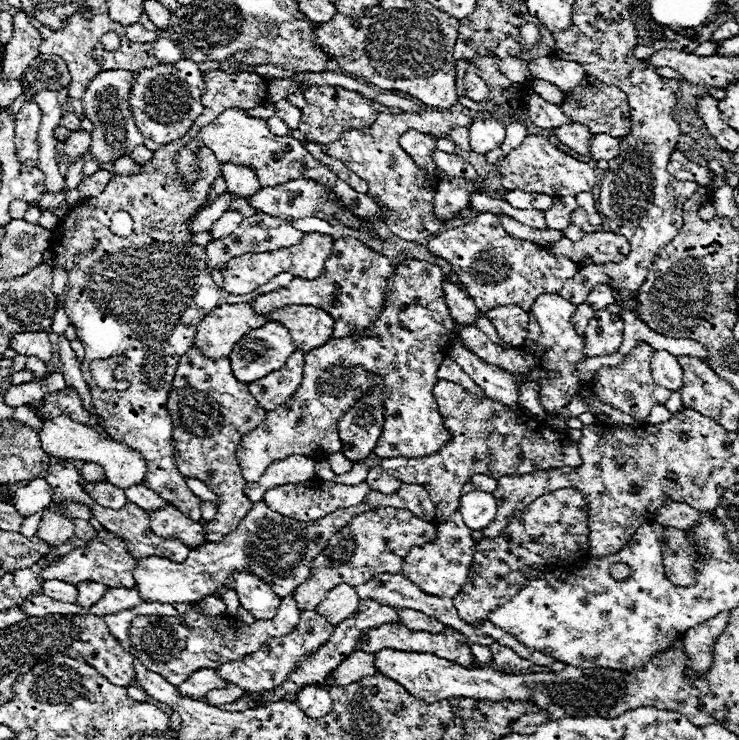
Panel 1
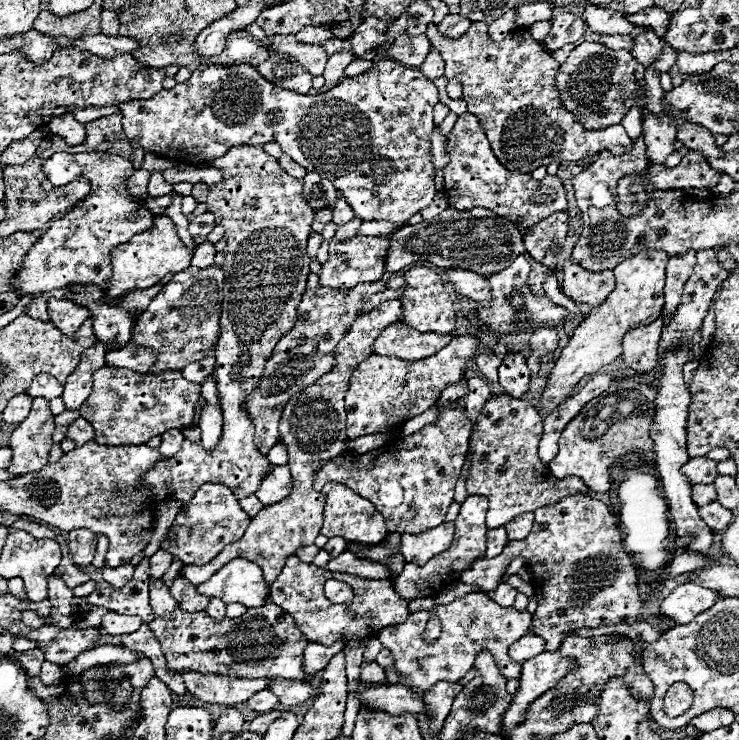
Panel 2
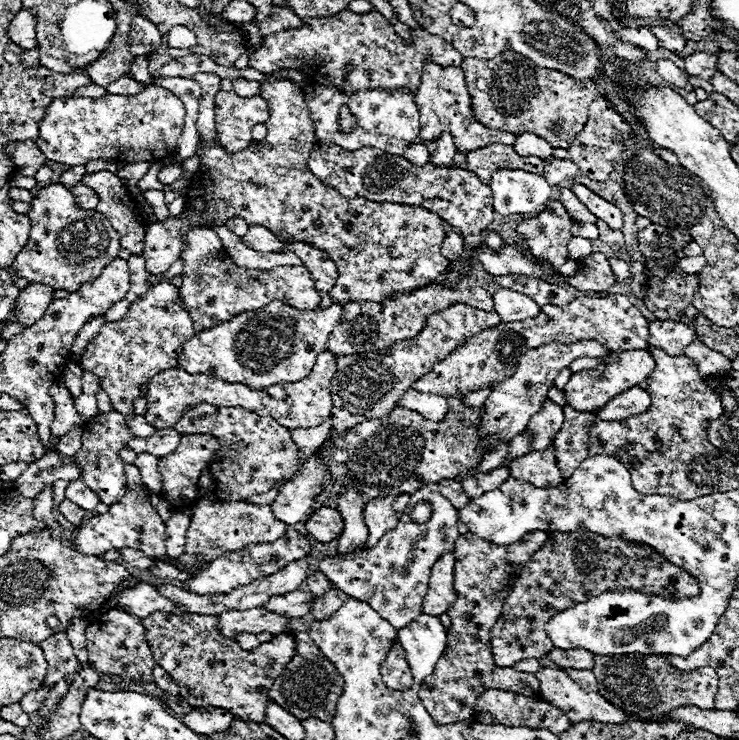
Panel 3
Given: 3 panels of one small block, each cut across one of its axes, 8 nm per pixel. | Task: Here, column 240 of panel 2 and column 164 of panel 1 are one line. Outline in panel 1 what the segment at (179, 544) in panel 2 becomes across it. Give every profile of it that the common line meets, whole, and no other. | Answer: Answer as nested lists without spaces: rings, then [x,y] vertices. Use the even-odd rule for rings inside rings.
[[[166,506],[158,512],[150,514],[150,528],[158,536],[172,536],[182,540],[190,548],[198,548],[204,542],[204,528],[190,520],[186,514],[182,514],[176,506]]]

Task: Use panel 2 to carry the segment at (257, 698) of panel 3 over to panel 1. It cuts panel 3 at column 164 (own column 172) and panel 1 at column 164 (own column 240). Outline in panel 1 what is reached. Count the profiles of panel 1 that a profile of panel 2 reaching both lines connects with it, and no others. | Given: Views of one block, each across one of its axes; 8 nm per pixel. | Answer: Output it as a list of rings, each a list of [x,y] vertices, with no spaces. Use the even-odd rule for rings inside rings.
[[[286,596],[278,614],[272,620],[256,620],[254,624],[244,624],[232,616],[202,616],[198,612],[200,602],[186,610],[182,616],[136,616],[128,628],[130,642],[136,650],[138,660],[152,672],[164,676],[170,684],[182,684],[198,668],[218,668],[228,660],[238,660],[246,654],[256,652],[270,638],[282,638],[294,630],[300,620],[300,610],[292,596]]]

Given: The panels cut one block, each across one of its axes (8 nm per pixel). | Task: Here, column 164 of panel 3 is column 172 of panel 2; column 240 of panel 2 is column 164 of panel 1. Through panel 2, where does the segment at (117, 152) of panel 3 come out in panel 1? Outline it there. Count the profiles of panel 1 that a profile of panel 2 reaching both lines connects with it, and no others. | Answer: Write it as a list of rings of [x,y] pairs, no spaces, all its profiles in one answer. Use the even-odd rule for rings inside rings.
[[[180,60],[178,64],[158,64],[144,68],[134,78],[130,106],[134,120],[144,136],[148,150],[158,150],[168,142],[184,136],[194,120],[202,114],[202,72],[194,60]]]

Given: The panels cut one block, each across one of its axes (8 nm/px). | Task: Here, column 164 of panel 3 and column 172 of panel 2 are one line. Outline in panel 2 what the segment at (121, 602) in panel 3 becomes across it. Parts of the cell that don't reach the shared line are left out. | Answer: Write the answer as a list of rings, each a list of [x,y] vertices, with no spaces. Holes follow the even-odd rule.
[[[150,580],[150,606],[156,616],[166,616],[178,608],[178,602],[170,596],[168,586],[162,580]]]

